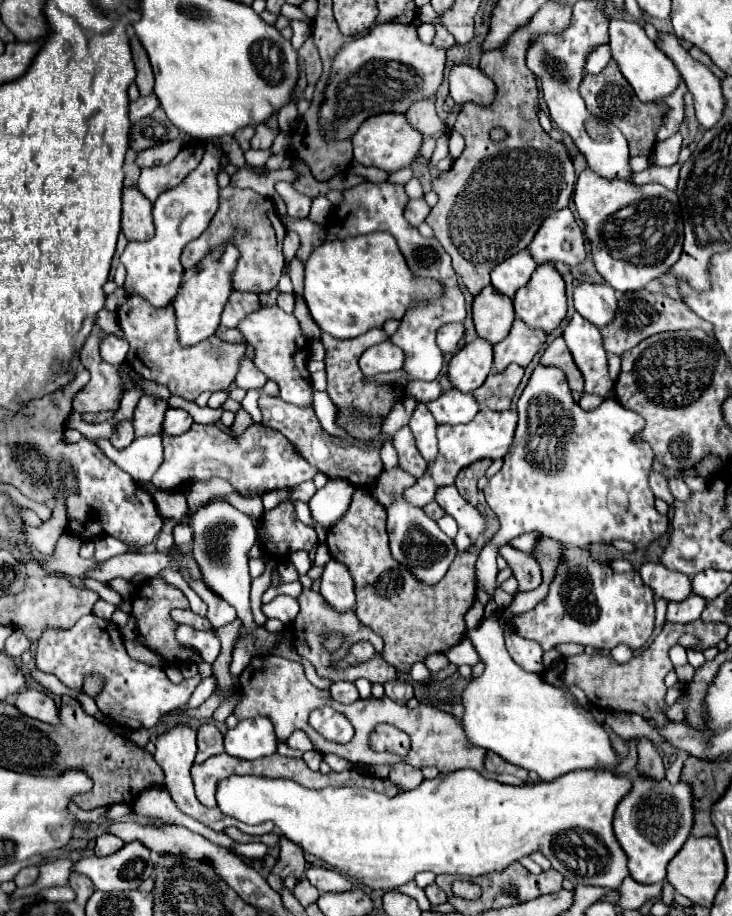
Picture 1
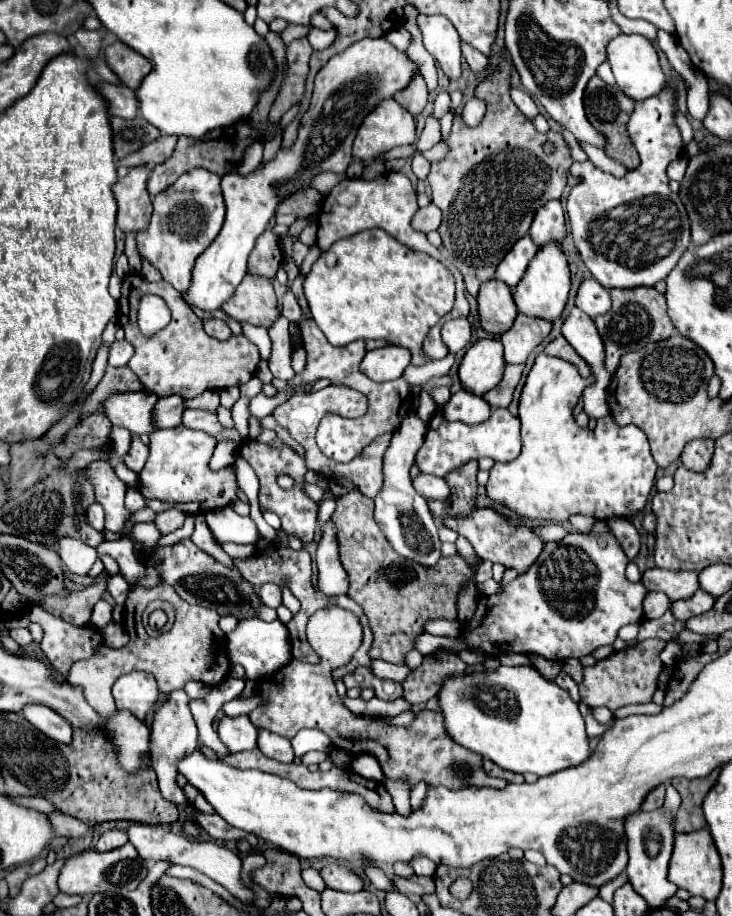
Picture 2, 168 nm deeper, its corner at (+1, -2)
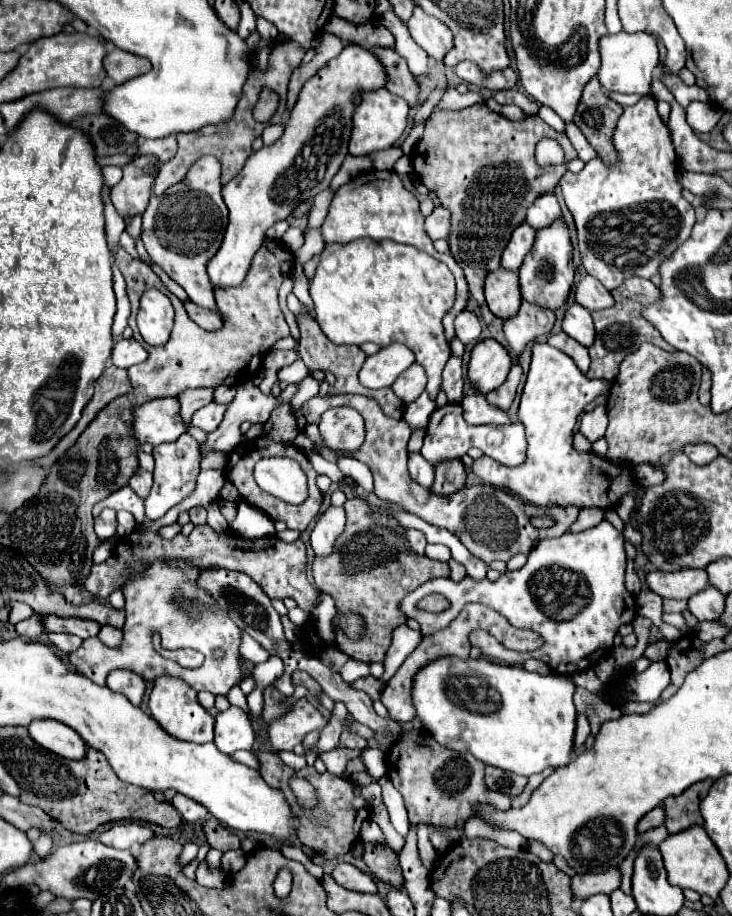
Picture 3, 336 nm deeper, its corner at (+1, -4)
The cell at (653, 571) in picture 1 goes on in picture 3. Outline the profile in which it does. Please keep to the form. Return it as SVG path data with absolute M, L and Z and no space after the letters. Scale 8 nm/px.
M653 570L647 574L647 584L661 598L689 600L693 594L701 592L709 584L709 580L705 570L679 570L679 572Z

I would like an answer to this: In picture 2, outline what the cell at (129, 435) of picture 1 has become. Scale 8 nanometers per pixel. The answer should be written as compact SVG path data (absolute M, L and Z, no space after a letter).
M133 434L133 436L131 436L131 446L129 446L129 452L125 454L123 462L125 462L131 470L139 472L139 470L143 468L145 460L147 460L147 452L149 452L149 448L141 442L141 438L139 438L137 434Z

